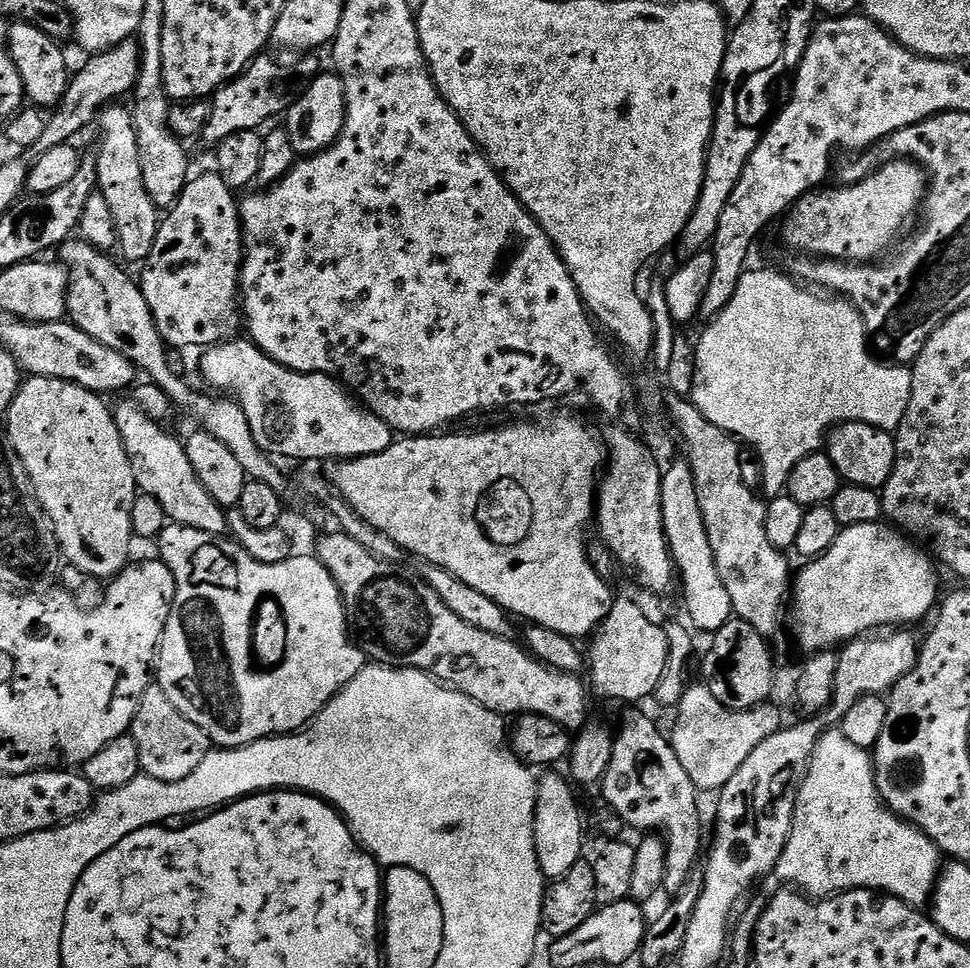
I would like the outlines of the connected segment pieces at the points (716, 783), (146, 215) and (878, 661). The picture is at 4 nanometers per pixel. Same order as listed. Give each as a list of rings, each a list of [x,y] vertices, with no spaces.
[[[696,682],[679,695],[674,713],[676,720],[670,731],[672,748],[700,792],[718,792],[724,788],[750,754],[766,738],[780,731],[784,724],[781,712],[772,702],[765,702],[748,711],[731,711],[721,706],[702,682]]]
[[[109,106],[101,111],[98,117],[98,128],[104,133],[100,136],[100,152],[95,153],[96,173],[100,179],[98,191],[106,198],[106,206],[110,206],[110,214],[114,214],[114,226],[118,230],[118,252],[128,260],[147,261],[154,250],[154,238],[160,229],[161,213],[154,206],[150,194],[146,194],[146,182],[142,182],[142,166],[138,162],[138,138],[134,130],[132,113],[127,107]]]
[[[892,630],[887,634],[865,634],[849,640],[839,649],[836,684],[833,686],[832,700],[826,709],[829,725],[841,723],[844,715],[863,696],[880,696],[892,691],[892,687],[916,665],[920,657],[920,644],[908,630]]]

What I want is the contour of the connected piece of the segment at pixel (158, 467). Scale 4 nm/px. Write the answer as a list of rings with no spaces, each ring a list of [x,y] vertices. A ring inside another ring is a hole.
[[[135,403],[115,405],[114,415],[126,446],[126,454],[130,458],[130,466],[134,470],[137,489],[158,501],[171,523],[202,530],[211,536],[224,536],[228,532],[225,509],[214,502],[214,498],[210,498],[210,490],[198,482],[198,474],[194,474],[190,458],[186,458],[183,443],[179,439],[176,441],[164,429],[163,423],[150,419]]]

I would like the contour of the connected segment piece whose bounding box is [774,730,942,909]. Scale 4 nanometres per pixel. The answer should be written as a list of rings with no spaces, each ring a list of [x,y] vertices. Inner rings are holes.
[[[840,730],[825,731],[816,744],[808,773],[800,783],[790,838],[786,850],[782,850],[782,858],[778,858],[775,879],[795,886],[809,898],[837,896],[840,892],[853,892],[855,888],[869,888],[905,900],[913,908],[923,909],[931,901],[941,871],[942,853],[935,842],[901,816],[895,816],[881,800],[871,755],[850,742]]]

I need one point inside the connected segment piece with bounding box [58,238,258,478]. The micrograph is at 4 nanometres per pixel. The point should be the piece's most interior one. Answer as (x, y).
(103, 301)

